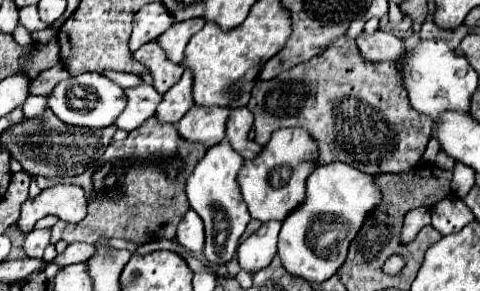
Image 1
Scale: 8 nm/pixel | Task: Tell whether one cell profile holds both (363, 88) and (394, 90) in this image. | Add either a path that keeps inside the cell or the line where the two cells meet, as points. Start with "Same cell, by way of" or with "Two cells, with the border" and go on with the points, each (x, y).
Same cell, by way of (379, 87)

